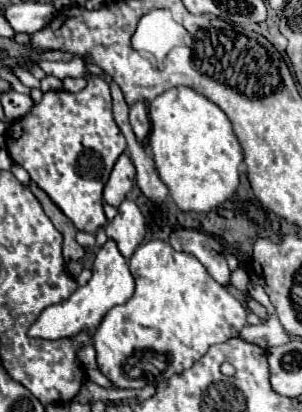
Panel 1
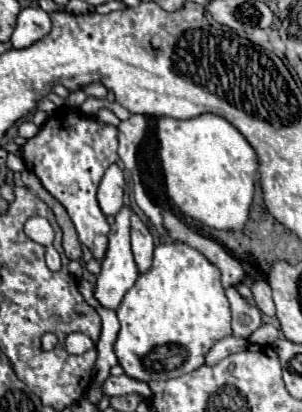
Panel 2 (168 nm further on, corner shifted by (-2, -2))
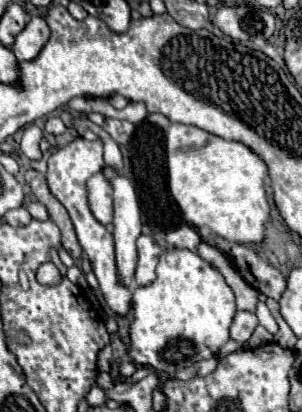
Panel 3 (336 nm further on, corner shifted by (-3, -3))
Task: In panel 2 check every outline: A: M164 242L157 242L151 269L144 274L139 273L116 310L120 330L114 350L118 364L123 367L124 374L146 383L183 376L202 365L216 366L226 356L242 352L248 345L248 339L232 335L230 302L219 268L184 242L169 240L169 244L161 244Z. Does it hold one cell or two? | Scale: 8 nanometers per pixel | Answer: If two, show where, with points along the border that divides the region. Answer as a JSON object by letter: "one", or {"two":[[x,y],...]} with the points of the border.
{"A":{"two":[[232,335],[226,335],[219,339],[208,350],[204,356],[204,364]]}}

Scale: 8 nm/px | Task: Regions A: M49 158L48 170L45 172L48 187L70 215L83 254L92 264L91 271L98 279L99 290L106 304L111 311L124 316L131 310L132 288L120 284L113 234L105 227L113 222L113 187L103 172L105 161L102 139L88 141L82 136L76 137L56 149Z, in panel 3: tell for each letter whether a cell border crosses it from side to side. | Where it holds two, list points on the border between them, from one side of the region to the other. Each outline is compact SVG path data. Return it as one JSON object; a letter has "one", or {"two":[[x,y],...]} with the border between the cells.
{"A":{"two":[[102,171],[96,172],[85,182],[85,189],[91,213],[105,225]]}}

